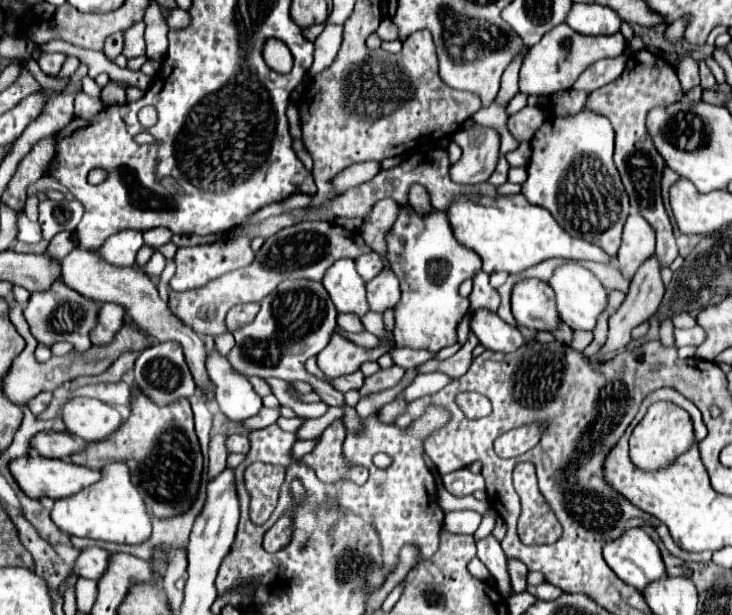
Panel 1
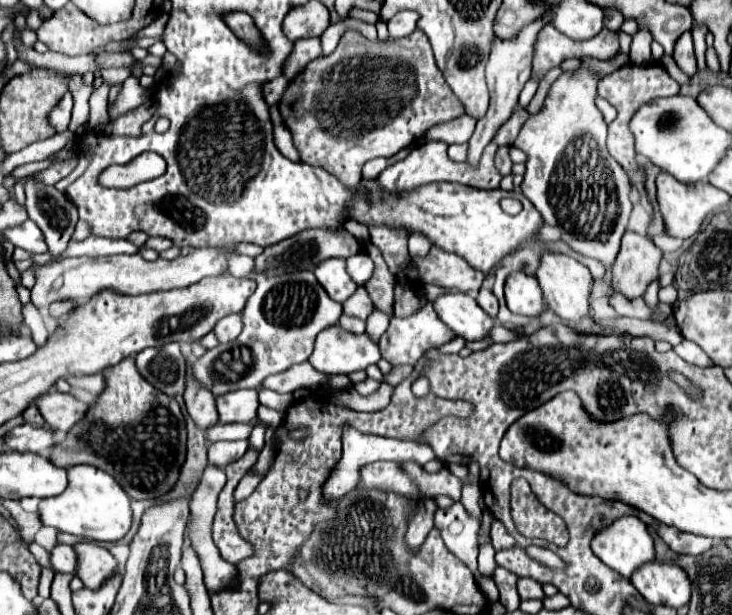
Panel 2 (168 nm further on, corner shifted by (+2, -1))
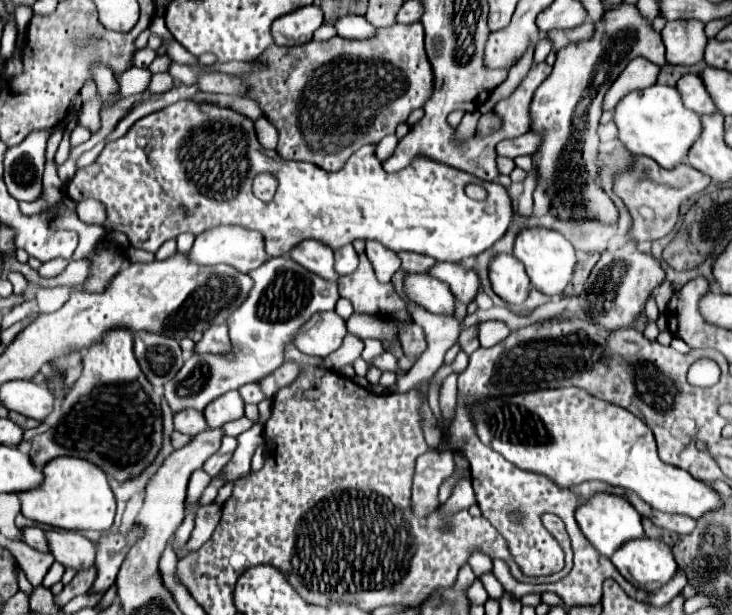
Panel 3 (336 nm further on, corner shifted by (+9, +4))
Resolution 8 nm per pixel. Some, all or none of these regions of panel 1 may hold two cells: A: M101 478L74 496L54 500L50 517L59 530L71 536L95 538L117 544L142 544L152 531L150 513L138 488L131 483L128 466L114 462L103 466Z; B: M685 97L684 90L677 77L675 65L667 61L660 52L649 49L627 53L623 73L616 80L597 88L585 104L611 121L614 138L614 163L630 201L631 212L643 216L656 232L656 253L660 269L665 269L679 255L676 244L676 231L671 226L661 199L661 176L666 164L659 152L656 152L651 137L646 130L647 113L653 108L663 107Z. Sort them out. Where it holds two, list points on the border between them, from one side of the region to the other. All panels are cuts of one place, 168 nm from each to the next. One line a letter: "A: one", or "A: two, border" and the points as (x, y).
A: one
B: one

